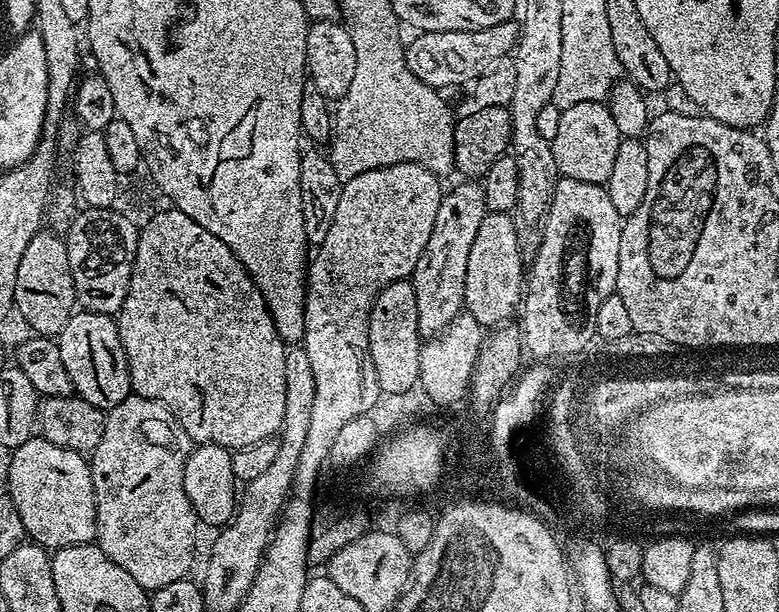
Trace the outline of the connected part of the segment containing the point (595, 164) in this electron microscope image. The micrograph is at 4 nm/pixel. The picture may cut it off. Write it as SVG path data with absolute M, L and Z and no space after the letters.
M578 102L578 106L563 109L558 118L558 134L551 140L554 162L558 162L561 177L607 185L621 139L607 103Z

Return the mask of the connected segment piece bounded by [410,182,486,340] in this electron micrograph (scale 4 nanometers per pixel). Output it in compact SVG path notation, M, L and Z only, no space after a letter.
M460 182L440 197L438 214L434 217L434 230L430 230L430 242L418 258L410 277L417 298L418 326L423 339L435 339L448 328L449 322L463 311L466 286L466 261L474 247L478 226L486 215L484 189L476 182Z

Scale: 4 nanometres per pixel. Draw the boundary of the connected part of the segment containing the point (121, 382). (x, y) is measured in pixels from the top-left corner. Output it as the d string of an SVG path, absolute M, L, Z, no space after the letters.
M77 310L58 337L62 362L75 395L105 410L118 406L133 395L126 350L122 346L119 323L112 316Z

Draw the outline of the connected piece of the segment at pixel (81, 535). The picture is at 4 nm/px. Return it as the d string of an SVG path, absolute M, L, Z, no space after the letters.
M33 438L11 449L6 495L18 506L25 533L49 550L90 544L96 540L96 495L89 461L74 450Z

